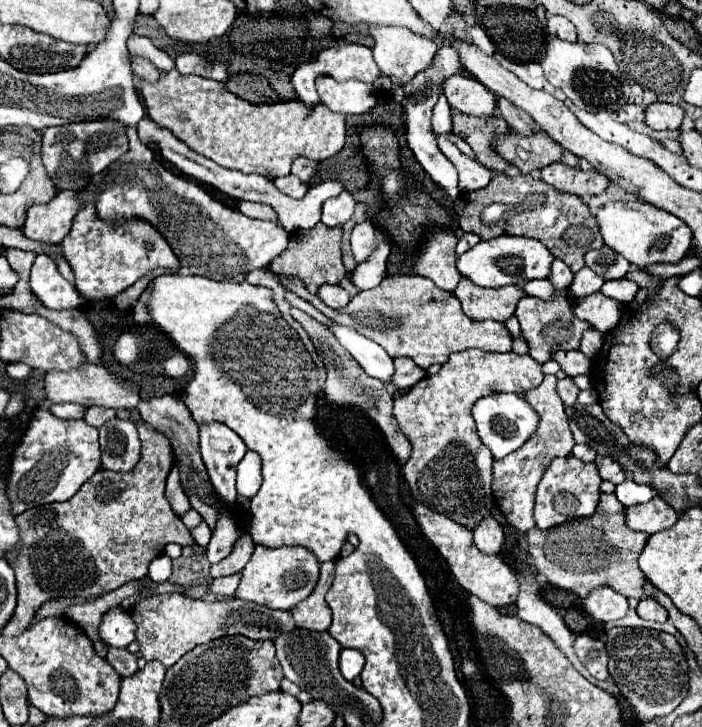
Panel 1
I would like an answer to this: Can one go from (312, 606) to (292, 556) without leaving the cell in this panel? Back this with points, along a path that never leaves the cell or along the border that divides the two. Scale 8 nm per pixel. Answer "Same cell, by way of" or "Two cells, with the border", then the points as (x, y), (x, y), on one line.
Two cells, with the border (290, 611), (294, 606), (301, 603), (302, 600), (307, 599), (317, 586), (321, 561)

